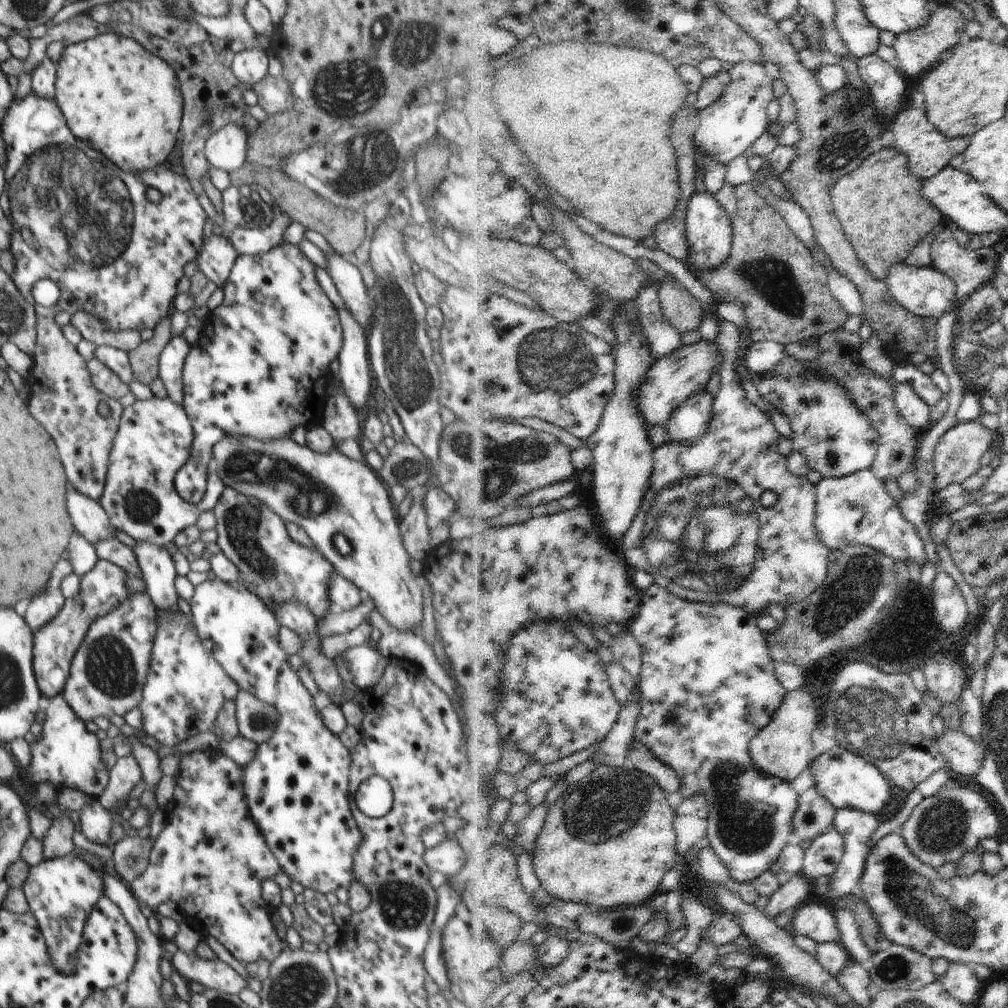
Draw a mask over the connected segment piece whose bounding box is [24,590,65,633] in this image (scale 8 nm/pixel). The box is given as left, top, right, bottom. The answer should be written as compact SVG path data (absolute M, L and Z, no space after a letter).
M60 590L50 592L50 600L48 594L36 594L26 608L26 616L24 620L28 622L28 626L33 632L38 632L44 624L48 624L52 618L56 618L56 614L62 610L65 605L65 598Z

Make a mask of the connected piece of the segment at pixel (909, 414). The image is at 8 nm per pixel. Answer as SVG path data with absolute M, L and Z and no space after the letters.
M896 384L896 404L900 406L900 412L910 422L910 426L923 430L930 423L929 406L911 385Z

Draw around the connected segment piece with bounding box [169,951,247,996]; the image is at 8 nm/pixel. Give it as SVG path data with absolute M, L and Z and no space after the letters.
M182 951L169 955L169 957L174 970L187 983L198 982L204 988L236 996L247 987L246 980L217 957L214 960L204 960L196 953L190 956Z

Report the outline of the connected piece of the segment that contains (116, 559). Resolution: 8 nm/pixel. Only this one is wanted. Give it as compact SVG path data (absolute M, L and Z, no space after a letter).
M108 538L108 540L100 540L95 548L98 558L119 566L126 574L143 578L142 570L138 566L138 560L134 556L134 550L119 539Z

